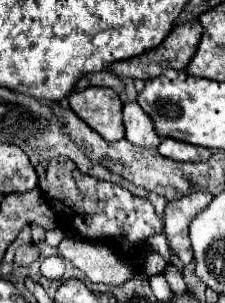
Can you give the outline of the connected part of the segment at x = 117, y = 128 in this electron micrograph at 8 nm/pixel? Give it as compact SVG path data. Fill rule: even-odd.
M85 88L69 96L71 110L87 122L103 140L121 140L123 132L123 102L111 88Z

